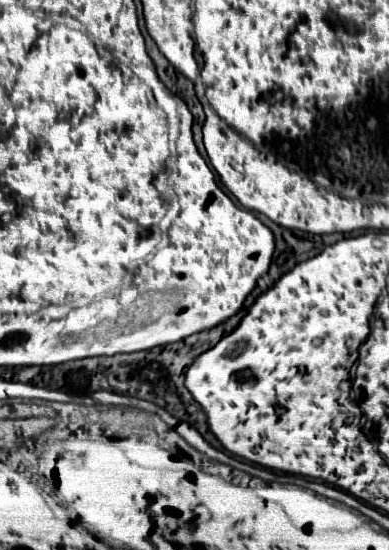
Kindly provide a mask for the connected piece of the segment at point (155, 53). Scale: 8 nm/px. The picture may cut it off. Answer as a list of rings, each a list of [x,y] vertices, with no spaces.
[[[141,21],[139,25],[141,25],[141,33],[143,33],[143,37],[145,37],[147,53],[149,53],[149,57],[153,59],[153,63],[155,63],[155,67],[157,67],[159,79],[167,85],[167,89],[169,89],[173,95],[177,95],[179,99],[183,99],[183,101],[187,103],[189,111],[191,111],[193,117],[195,117],[195,121],[193,121],[193,137],[195,137],[195,145],[197,145],[199,153],[203,155],[203,153],[205,153],[205,147],[203,147],[201,127],[203,127],[203,121],[205,121],[205,113],[203,113],[203,107],[201,107],[199,99],[197,99],[197,95],[195,95],[193,83],[191,83],[187,77],[183,77],[179,71],[175,71],[173,65],[159,53],[157,45],[151,41],[147,29],[143,27],[143,21]]]

